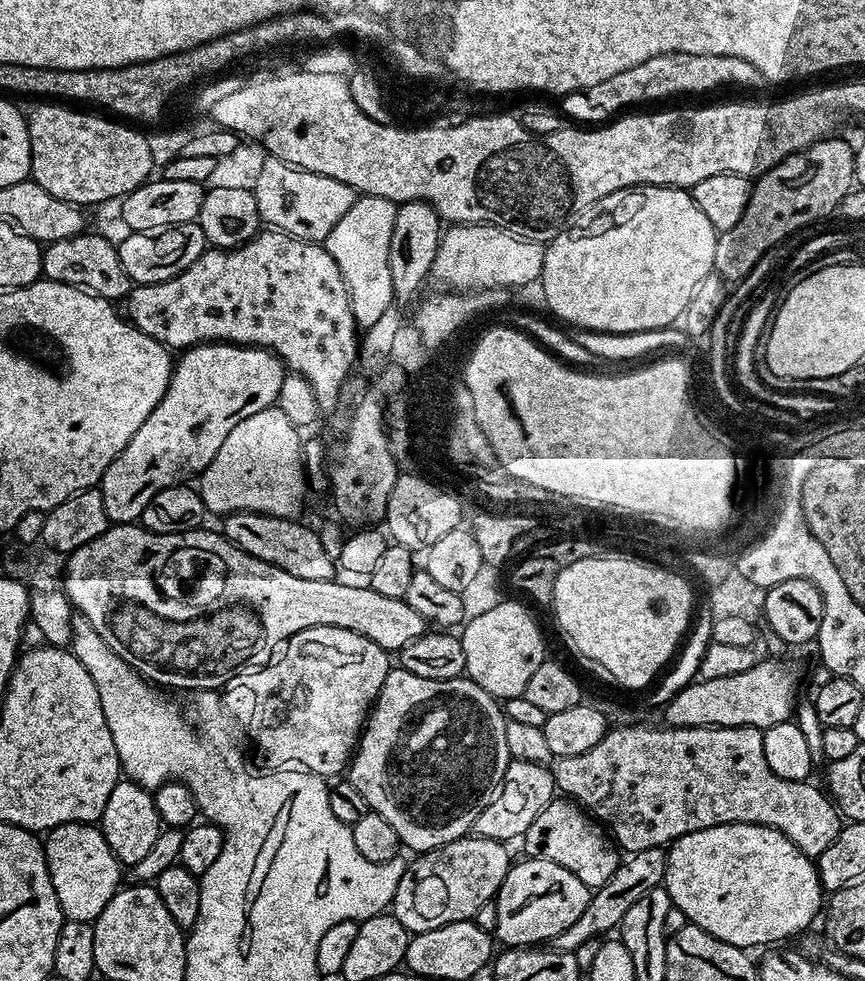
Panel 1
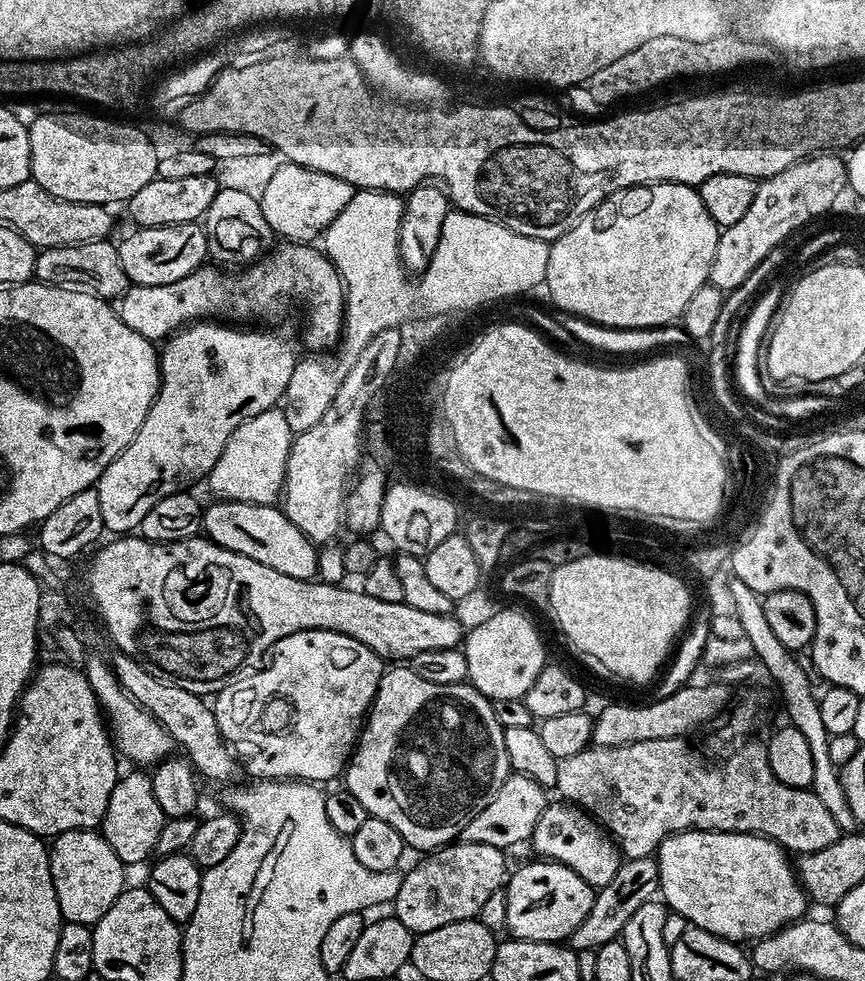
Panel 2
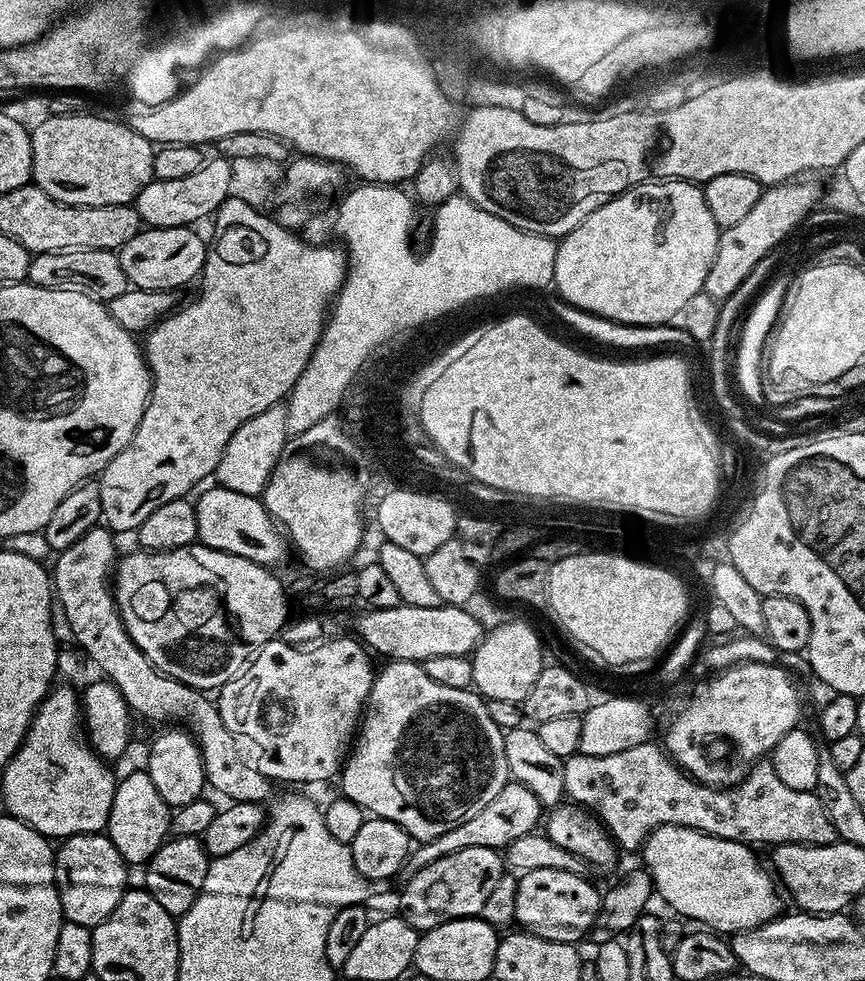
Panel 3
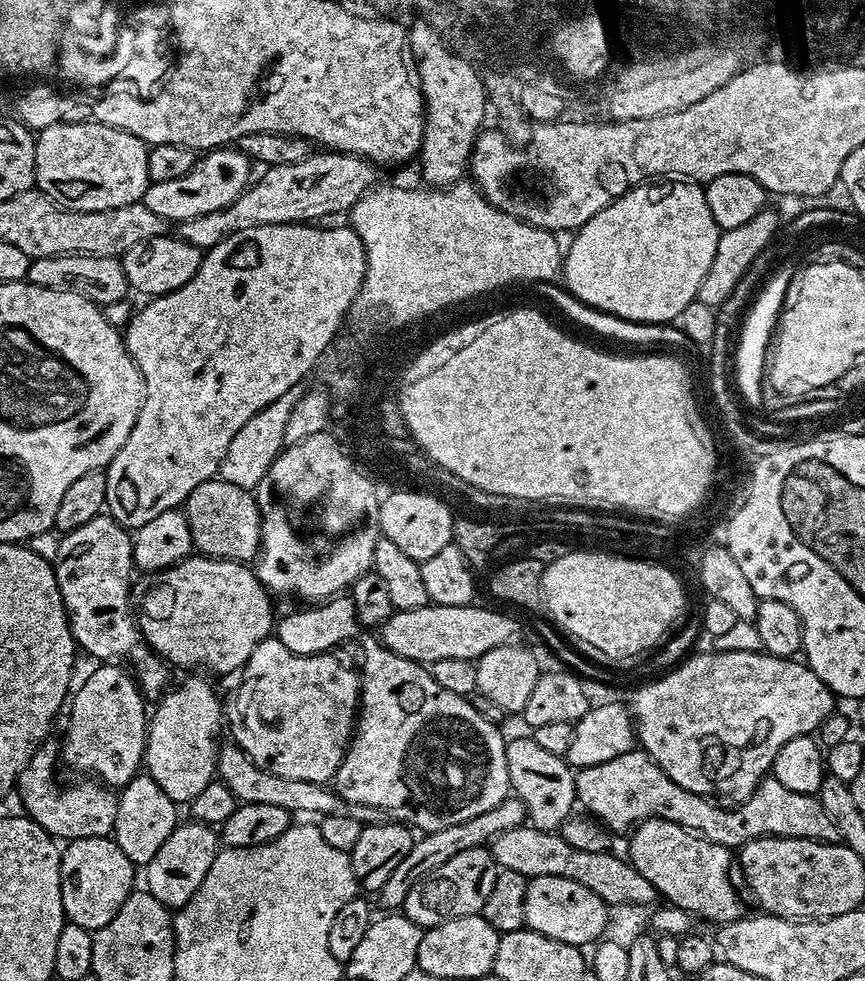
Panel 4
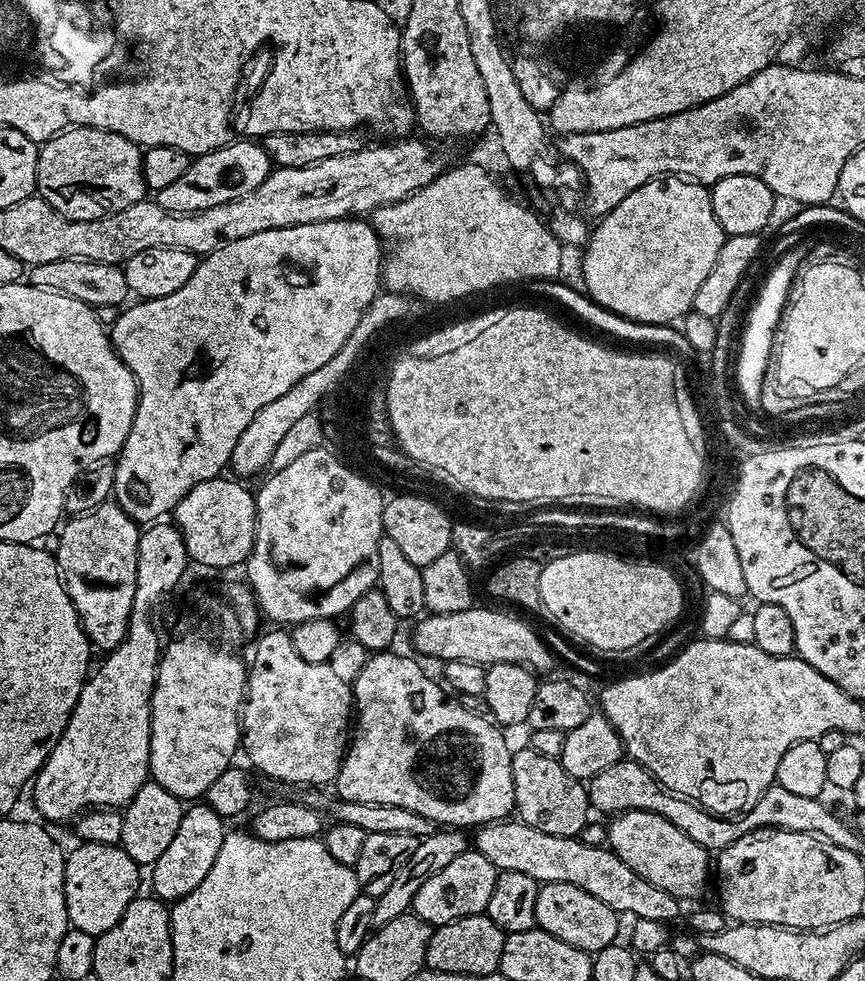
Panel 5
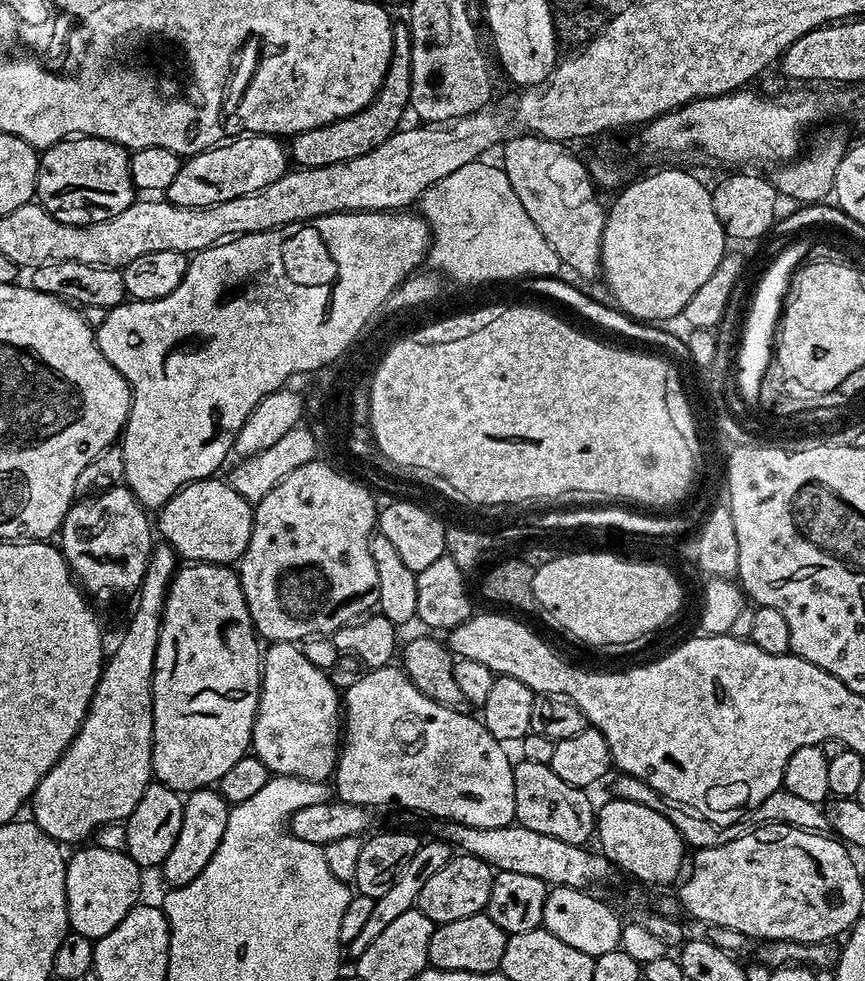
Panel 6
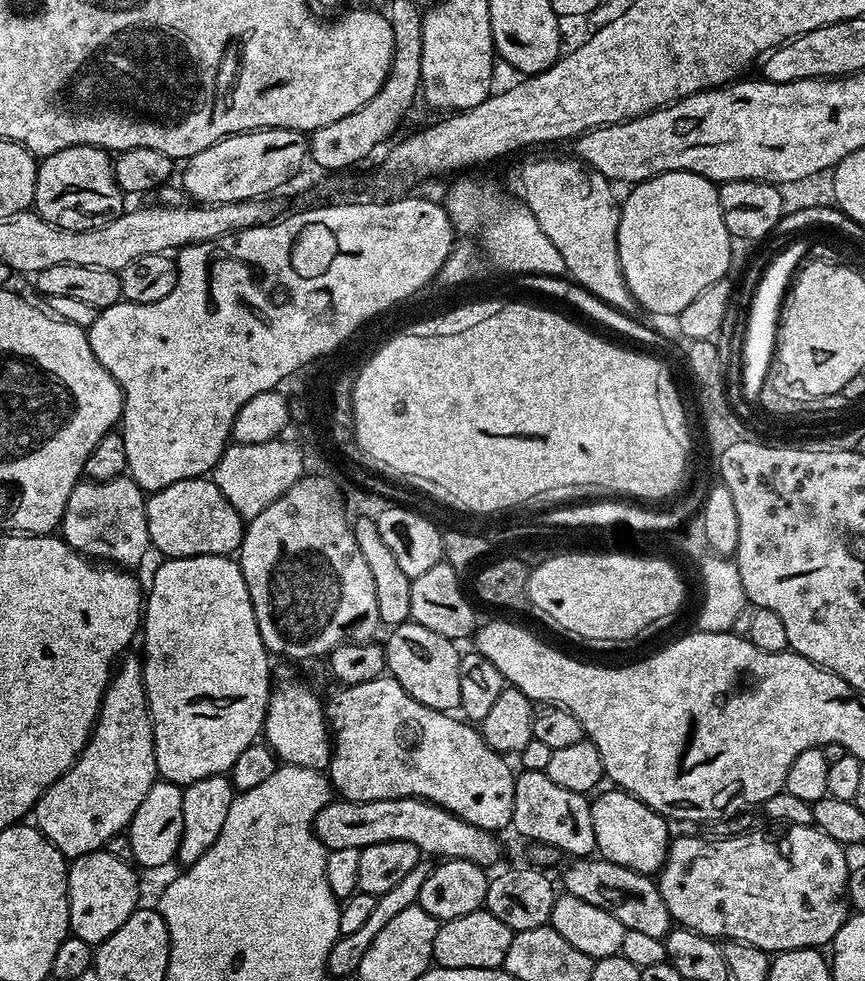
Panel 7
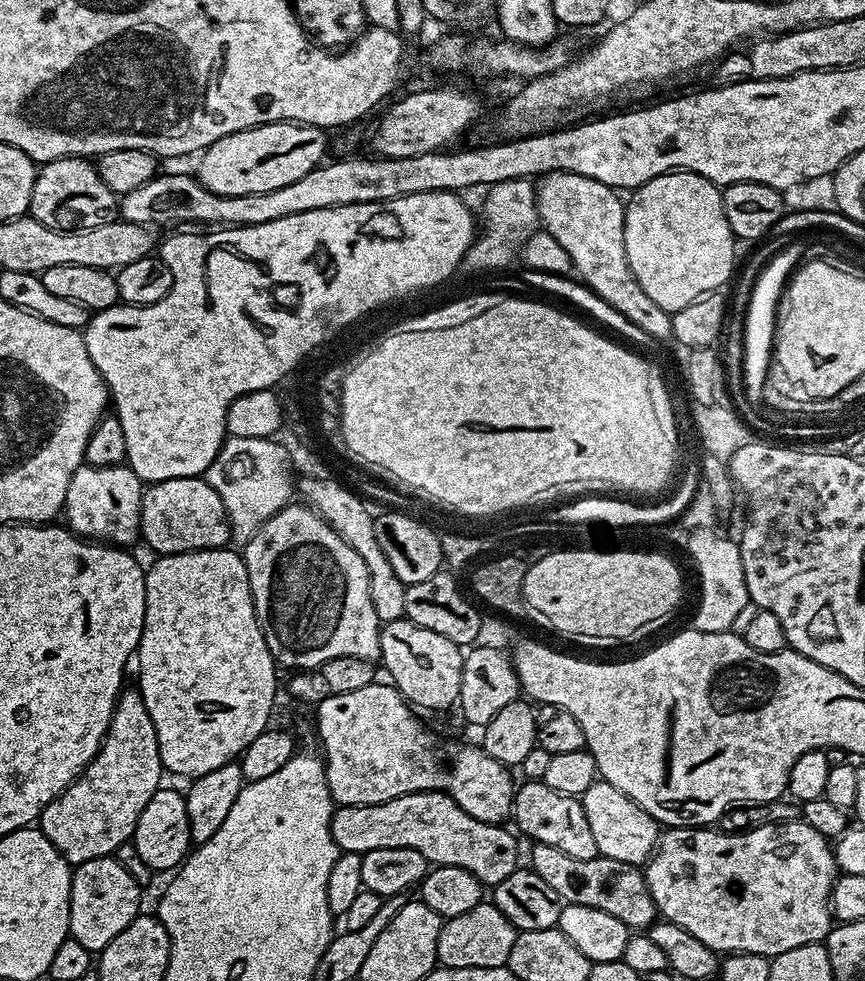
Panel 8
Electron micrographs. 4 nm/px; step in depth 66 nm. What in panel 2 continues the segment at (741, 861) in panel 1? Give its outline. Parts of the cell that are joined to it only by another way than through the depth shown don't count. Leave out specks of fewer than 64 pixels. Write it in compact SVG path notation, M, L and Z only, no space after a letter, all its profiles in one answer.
M675 832L673 836L667 836L661 842L660 847L656 849L654 857L660 871L660 887L659 895L662 897L663 903L667 905L671 911L677 912L683 918L688 920L689 925L694 928L701 928L710 934L722 937L723 940L735 940L737 942L757 942L773 932L779 931L788 924L794 924L797 920L805 915L804 904L806 905L806 893L798 879L797 873L794 871L794 864L790 859L789 853L781 848L770 838L765 836L755 836L754 834L746 834L745 832Z

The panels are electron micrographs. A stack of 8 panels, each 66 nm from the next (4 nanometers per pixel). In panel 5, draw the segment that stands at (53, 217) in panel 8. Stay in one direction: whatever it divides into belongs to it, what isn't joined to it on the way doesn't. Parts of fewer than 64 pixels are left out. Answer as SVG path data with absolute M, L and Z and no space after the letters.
M65 128L57 136L43 141L36 157L39 195L67 220L97 220L145 199L141 145L127 140L122 134L101 128Z

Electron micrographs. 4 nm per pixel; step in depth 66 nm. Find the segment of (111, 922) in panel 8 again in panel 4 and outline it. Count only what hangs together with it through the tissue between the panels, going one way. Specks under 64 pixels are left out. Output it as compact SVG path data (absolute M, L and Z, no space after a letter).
M99 836L98 838L78 838L63 845L60 854L60 885L62 886L62 906L67 923L82 926L90 933L97 932L118 910L122 902L134 890L137 869L122 854L115 839Z

